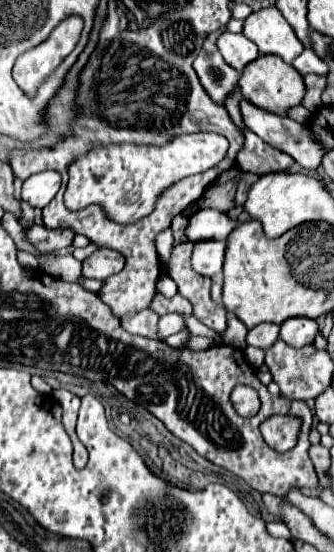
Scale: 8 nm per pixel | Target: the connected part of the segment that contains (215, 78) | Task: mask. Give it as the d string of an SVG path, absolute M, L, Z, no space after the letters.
M227 27L219 29L219 31L213 31L205 43L203 43L203 49L199 53L199 57L195 59L193 67L199 75L199 81L201 85L205 87L205 91L209 93L209 97L217 103L225 103L225 97L233 91L237 91L237 79L239 79L239 73L229 67L223 57L219 55L219 49L217 49L217 37L225 31Z

